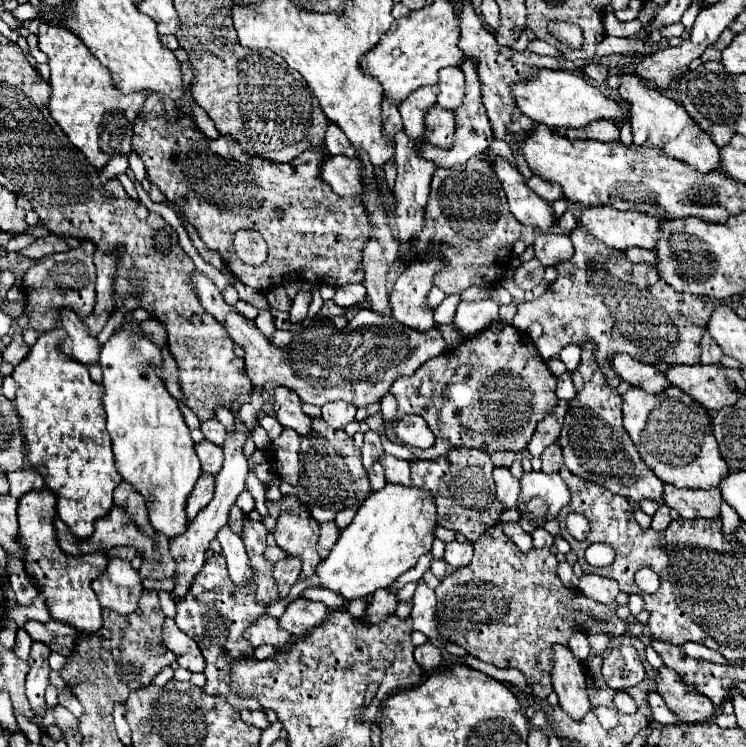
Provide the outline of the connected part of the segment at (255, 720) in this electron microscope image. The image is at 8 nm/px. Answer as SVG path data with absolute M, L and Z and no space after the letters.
M244 709L244 711L240 711L240 715L242 715L242 719L246 723L250 723L250 725L254 725L258 729L268 729L270 727L270 721L268 721L264 711L246 711Z

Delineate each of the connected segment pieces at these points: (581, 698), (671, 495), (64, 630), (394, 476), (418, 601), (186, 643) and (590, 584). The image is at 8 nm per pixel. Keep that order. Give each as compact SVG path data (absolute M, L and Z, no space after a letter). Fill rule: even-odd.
M568 645L552 647L552 687L560 699L560 705L572 719L582 719L590 711L586 695L586 675L582 663L574 657Z
M674 485L664 487L664 503L680 513L684 519L718 519L720 517L720 491L710 489L678 489Z
M54 619L48 623L26 621L24 629L34 641L46 643L48 647L52 647L52 651L58 651L64 657L74 653L74 647L76 647L76 641L80 635L78 629L74 629L62 621L54 621Z
M382 453L380 463L384 467L388 483L398 483L398 485L410 485L410 463L402 461L398 457L392 457L388 453Z
M424 579L416 581L416 591L412 597L412 613L410 613L412 627L416 631L422 631L432 641L442 641L434 623L434 603L436 603L434 591L424 583Z
M166 617L164 621L164 645L176 655L180 667L188 671L204 671L204 657L198 649L198 643L194 643L194 639L180 631L170 617Z
M582 575L578 587L588 599L594 599L598 603L612 603L616 601L616 595L620 593L618 583L600 575Z

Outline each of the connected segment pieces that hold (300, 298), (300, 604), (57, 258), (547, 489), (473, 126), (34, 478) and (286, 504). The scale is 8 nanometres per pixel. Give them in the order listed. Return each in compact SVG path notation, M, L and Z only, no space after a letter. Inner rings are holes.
M300 291L296 297L294 297L294 303L292 303L292 309L290 309L290 323L292 325L298 325L306 319L306 313L308 313L308 305L312 301L312 295L308 291Z
M296 599L288 605L286 613L280 617L280 627L286 629L290 635L302 637L304 633L322 625L326 621L328 613L330 613L330 609L324 603Z
M82 241L78 249L68 253L54 253L44 257L42 261L34 261L34 265L26 271L22 281L22 291L30 305L40 305L44 311L52 307L68 307L80 319L94 311L96 303L96 271L92 263L92 253L96 245L92 241Z
M528 473L522 477L522 491L518 499L518 509L522 519L532 521L542 527L546 521L558 517L560 509L570 503L570 489L558 475L546 473Z
M466 59L466 63L460 65L460 69L464 71L466 75L466 99L464 99L464 105L454 113L456 115L456 141L454 141L454 147L450 147L448 151L442 151L442 149L434 149L430 145L422 147L422 155L428 155L428 159L434 159L434 163L438 167L452 167L452 165L462 165L466 163L470 157L474 155L484 155L488 145L492 143L494 139L494 133L492 133L492 127L490 127L490 121L488 121L488 115L486 115L486 107L482 105L482 87L480 87L480 81L478 81L478 65L472 61L472 59Z
M18 469L12 473L6 473L8 481L10 481L10 495L20 499L24 493L34 491L34 489L42 489L44 487L44 479L40 473L36 473L36 469Z
M286 495L280 505L282 513L274 529L276 543L288 557L298 557L302 561L300 578L312 577L322 561L316 551L318 521L314 521L308 509L292 495Z

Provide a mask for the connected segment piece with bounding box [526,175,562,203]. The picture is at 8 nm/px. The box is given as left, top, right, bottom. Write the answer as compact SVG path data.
M536 175L530 177L526 183L528 183L528 187L530 187L538 197L542 197L542 199L548 201L548 203L554 203L554 201L558 201L558 199L562 197L562 189L560 189L558 185L552 185L552 183L536 177Z

